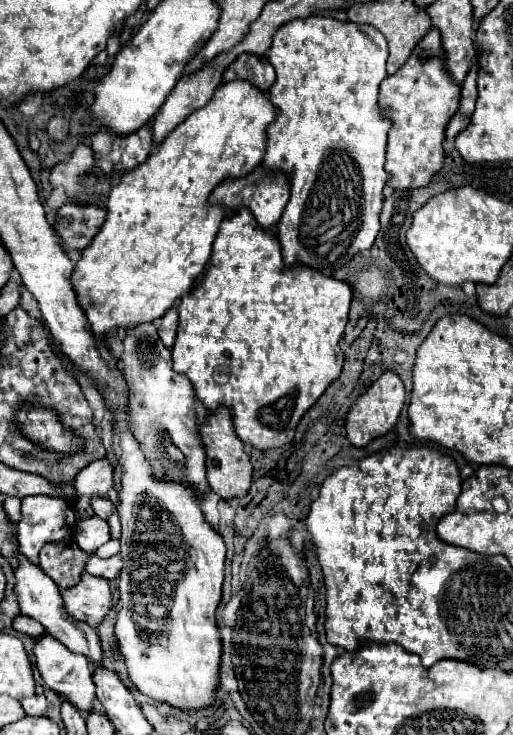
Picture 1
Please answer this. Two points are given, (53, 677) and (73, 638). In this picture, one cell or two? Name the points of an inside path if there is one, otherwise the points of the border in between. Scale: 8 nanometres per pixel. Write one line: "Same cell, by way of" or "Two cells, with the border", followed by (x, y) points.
Two cells, with the border (47, 633), (60, 640), (62, 644), (65, 644), (70, 652), (75, 652), (88, 658), (93, 669)

